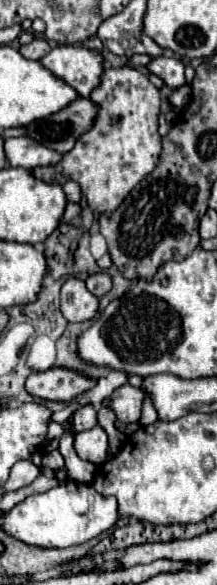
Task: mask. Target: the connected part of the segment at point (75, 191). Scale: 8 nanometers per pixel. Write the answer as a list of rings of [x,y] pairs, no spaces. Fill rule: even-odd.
[[[67,180],[67,182],[63,184],[63,192],[65,192],[65,198],[67,198],[69,202],[79,202],[79,200],[81,200],[81,190],[79,190],[79,184],[77,184],[77,182]]]

